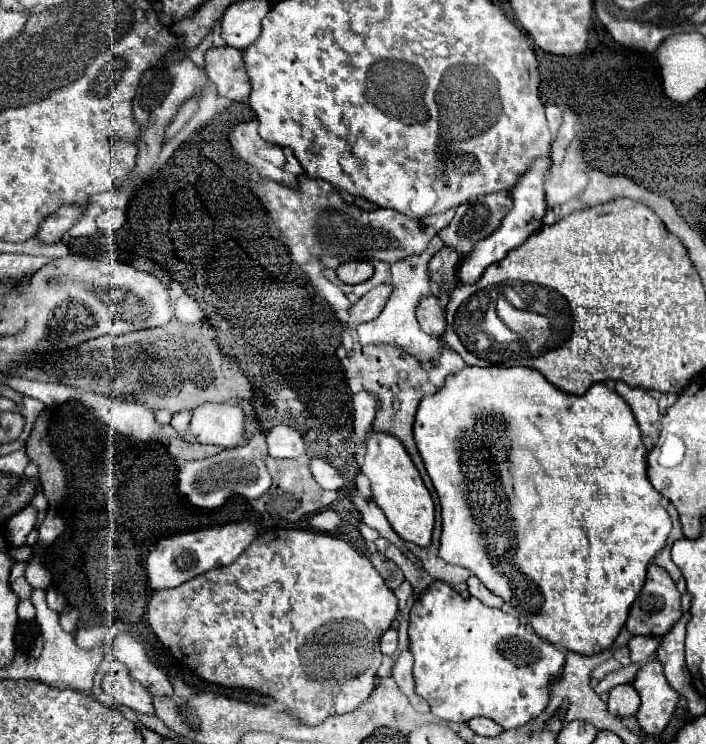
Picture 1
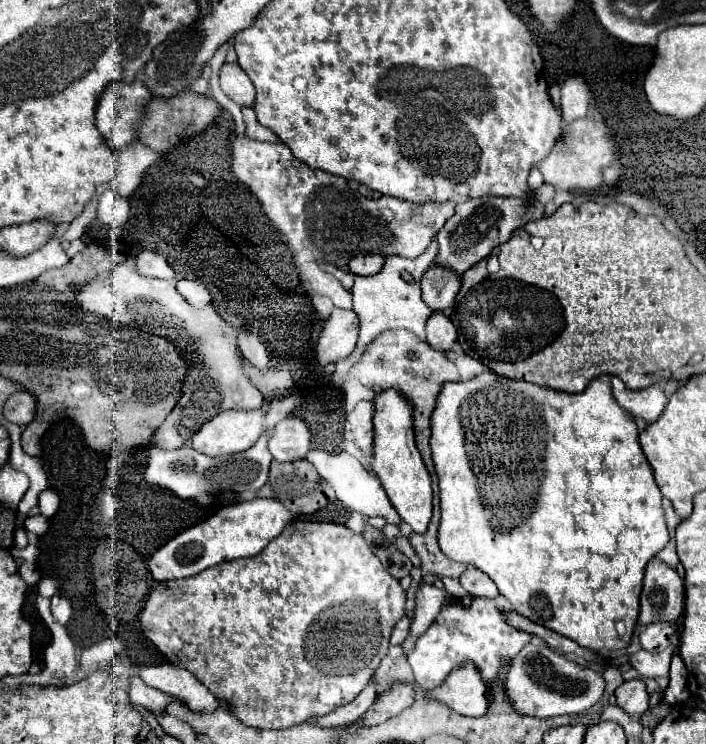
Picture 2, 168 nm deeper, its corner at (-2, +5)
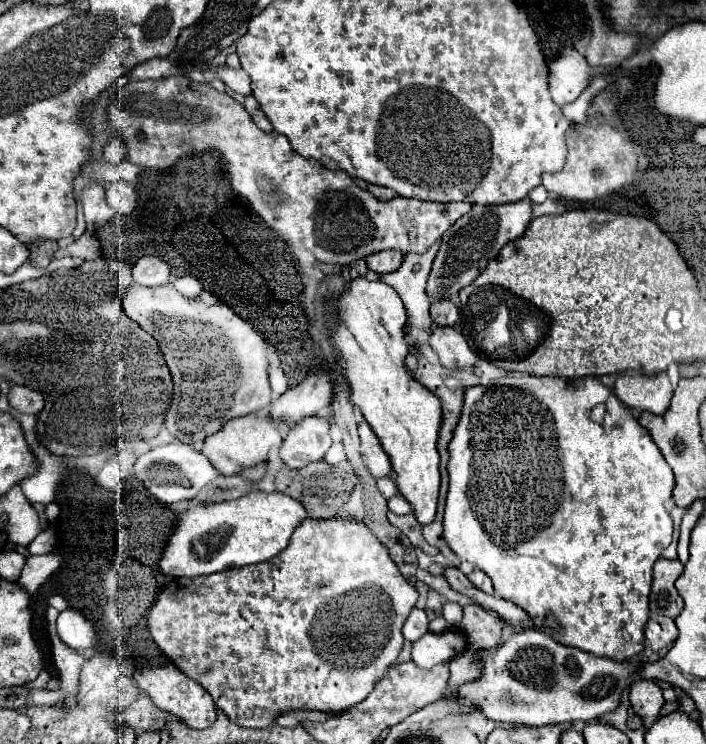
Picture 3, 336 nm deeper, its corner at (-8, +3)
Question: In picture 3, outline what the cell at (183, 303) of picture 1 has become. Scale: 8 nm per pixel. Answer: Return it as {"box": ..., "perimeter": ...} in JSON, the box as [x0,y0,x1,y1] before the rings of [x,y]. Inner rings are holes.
{"box":[174,276,202,296],"perimeter":[[[192,276],[176,278],[174,288],[176,288],[178,292],[182,292],[184,296],[196,296],[196,294],[200,294],[200,292],[202,292],[202,284],[200,284],[196,278],[192,278]]]}

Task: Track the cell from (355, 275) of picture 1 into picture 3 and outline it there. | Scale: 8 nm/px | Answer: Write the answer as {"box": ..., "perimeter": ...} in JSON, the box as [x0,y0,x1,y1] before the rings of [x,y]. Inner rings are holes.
{"box":[368,252,402,274],"perimeter":[[[378,252],[368,258],[368,268],[376,274],[390,274],[396,272],[396,268],[402,264],[402,258],[402,252]]]}

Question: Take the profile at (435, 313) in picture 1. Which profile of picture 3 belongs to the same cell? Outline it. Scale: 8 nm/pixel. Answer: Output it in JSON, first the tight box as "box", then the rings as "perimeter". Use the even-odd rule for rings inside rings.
{"box":[430,328,478,370],"perimeter":[[[434,328],[430,336],[430,346],[446,368],[466,370],[474,368],[478,362],[478,356],[470,350],[466,338],[454,328]]]}

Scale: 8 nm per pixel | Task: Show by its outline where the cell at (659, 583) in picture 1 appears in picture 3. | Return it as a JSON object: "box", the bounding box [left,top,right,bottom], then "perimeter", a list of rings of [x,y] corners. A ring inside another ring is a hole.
{"box":[650,558,684,618],"perimeter":[[[658,558],[654,564],[654,584],[650,592],[650,612],[658,612],[670,618],[676,618],[684,608],[684,600],[680,598],[674,582],[682,574],[684,566],[678,560]]]}

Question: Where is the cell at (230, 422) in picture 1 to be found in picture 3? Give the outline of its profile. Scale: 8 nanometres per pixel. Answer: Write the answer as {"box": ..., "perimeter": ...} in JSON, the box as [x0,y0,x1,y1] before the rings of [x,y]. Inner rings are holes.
{"box":[202,414,282,476],"perimeter":[[[248,414],[242,418],[230,420],[222,430],[208,436],[202,454],[222,476],[234,476],[244,468],[254,468],[262,462],[268,462],[268,452],[272,448],[278,448],[280,442],[282,442],[282,434],[276,422],[272,422],[262,414]]]}

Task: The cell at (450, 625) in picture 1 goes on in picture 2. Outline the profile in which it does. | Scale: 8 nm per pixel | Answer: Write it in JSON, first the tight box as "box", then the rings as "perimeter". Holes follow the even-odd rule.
{"box":[408,598,532,704],"perimeter":[[[450,598],[450,602],[442,606],[432,626],[416,642],[414,652],[408,656],[408,664],[412,666],[416,684],[426,692],[432,692],[448,678],[454,668],[472,662],[486,684],[486,698],[490,704],[490,686],[496,682],[502,666],[508,666],[508,662],[516,658],[528,640],[532,640],[532,634],[508,626],[508,622],[504,622],[504,614],[500,614],[500,606],[494,600],[472,598],[472,604],[466,608],[458,598]]]}

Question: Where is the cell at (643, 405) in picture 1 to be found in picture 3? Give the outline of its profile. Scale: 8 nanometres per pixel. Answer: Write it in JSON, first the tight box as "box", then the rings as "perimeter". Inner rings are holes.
{"box":[612,372,674,414],"perimeter":[[[626,372],[616,378],[612,390],[618,396],[618,400],[622,400],[626,406],[648,410],[654,414],[664,414],[674,394],[674,388],[666,372],[660,372],[654,376],[648,376],[648,374],[630,376]]]}

